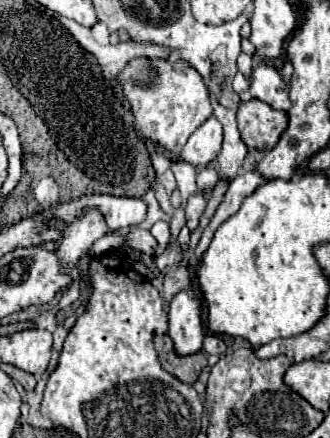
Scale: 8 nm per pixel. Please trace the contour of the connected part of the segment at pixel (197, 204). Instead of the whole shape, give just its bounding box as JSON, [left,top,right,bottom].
[185,193,207,231]

